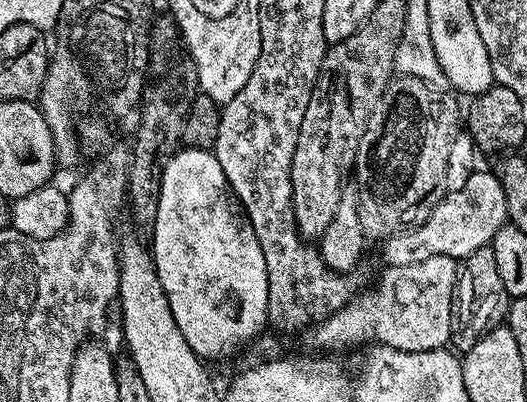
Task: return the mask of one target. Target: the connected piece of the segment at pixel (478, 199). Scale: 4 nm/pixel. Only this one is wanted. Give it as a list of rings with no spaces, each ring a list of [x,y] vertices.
[[[474,171],[471,179],[467,179],[462,189],[454,193],[446,193],[442,197],[441,202],[433,208],[431,215],[425,221],[429,229],[445,223],[445,235],[447,233],[455,235],[457,249],[451,251],[451,258],[464,259],[475,251],[486,248],[507,221],[507,203],[496,172]]]

